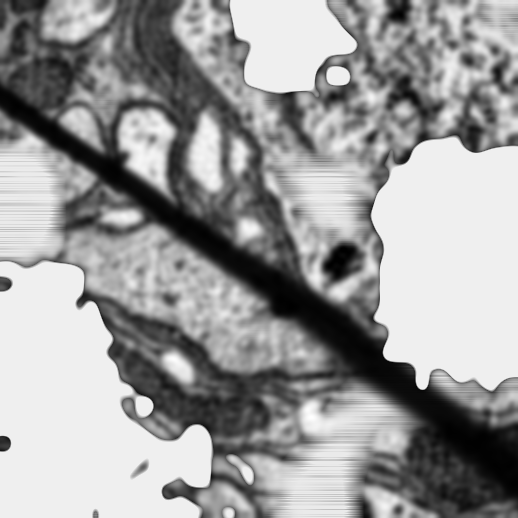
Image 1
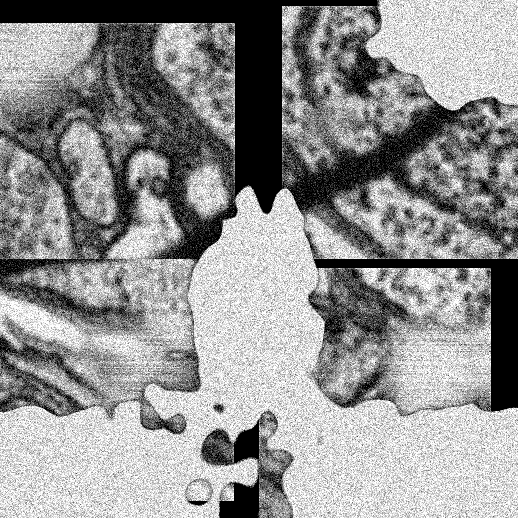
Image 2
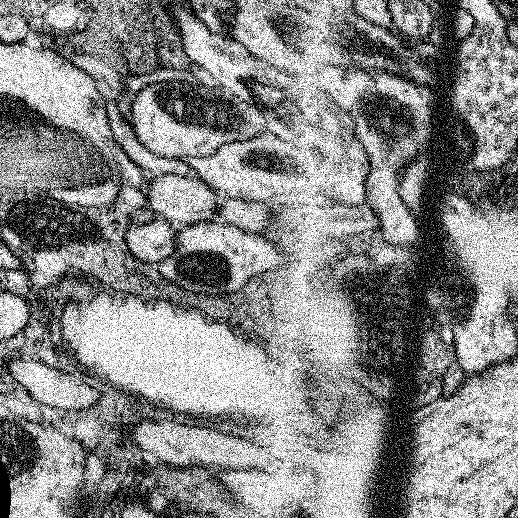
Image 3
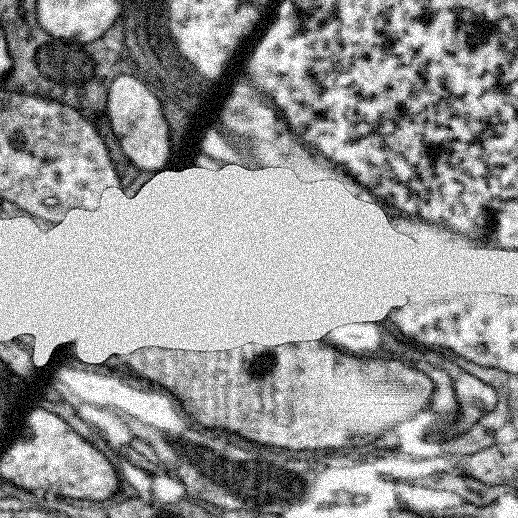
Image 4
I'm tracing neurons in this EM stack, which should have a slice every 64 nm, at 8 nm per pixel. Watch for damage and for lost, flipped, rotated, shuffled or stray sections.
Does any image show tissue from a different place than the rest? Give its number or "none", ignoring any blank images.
3

